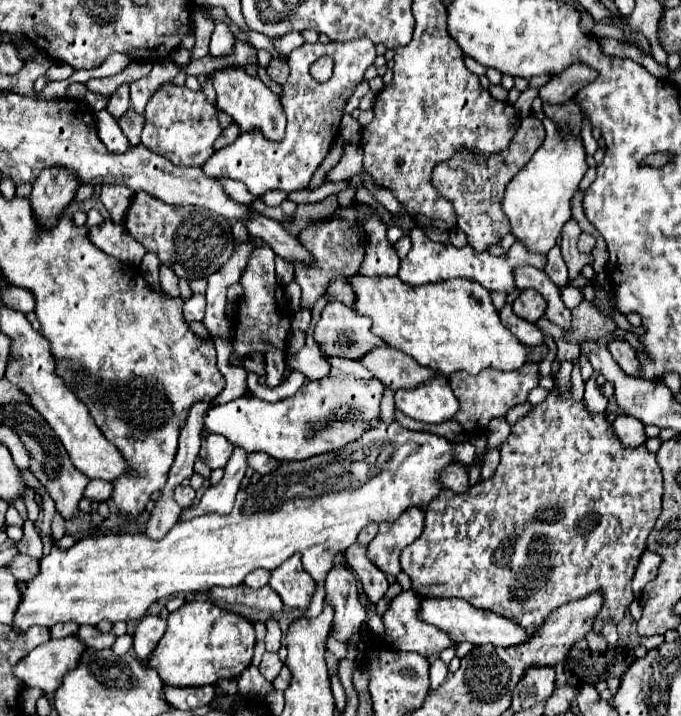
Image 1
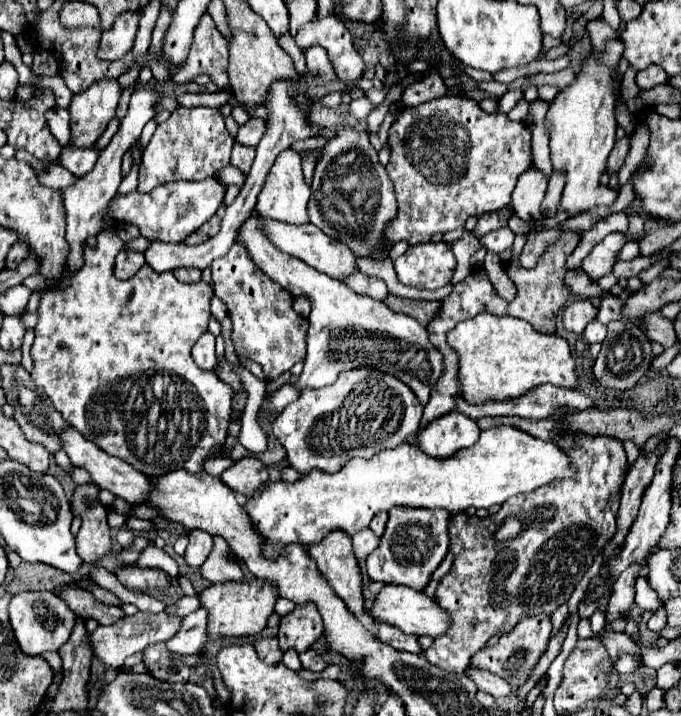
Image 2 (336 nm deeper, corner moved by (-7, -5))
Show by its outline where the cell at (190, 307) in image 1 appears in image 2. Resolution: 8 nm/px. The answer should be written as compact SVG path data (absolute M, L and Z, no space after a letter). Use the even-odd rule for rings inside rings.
M207 331L203 337L197 339L193 345L193 359L201 369L213 369L215 367L215 337Z

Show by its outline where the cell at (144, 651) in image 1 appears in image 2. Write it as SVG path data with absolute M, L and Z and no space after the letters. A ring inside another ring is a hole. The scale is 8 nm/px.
M197 609L183 619L183 629L167 643L167 649L179 655L201 653L207 641L207 609Z

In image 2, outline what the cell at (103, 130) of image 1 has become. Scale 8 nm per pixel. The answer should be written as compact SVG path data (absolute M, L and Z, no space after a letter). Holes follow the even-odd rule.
M63 147L61 151L61 165L71 171L75 177L83 177L85 173L89 173L97 161L99 151L95 147L87 147L87 149L77 149L77 147Z

